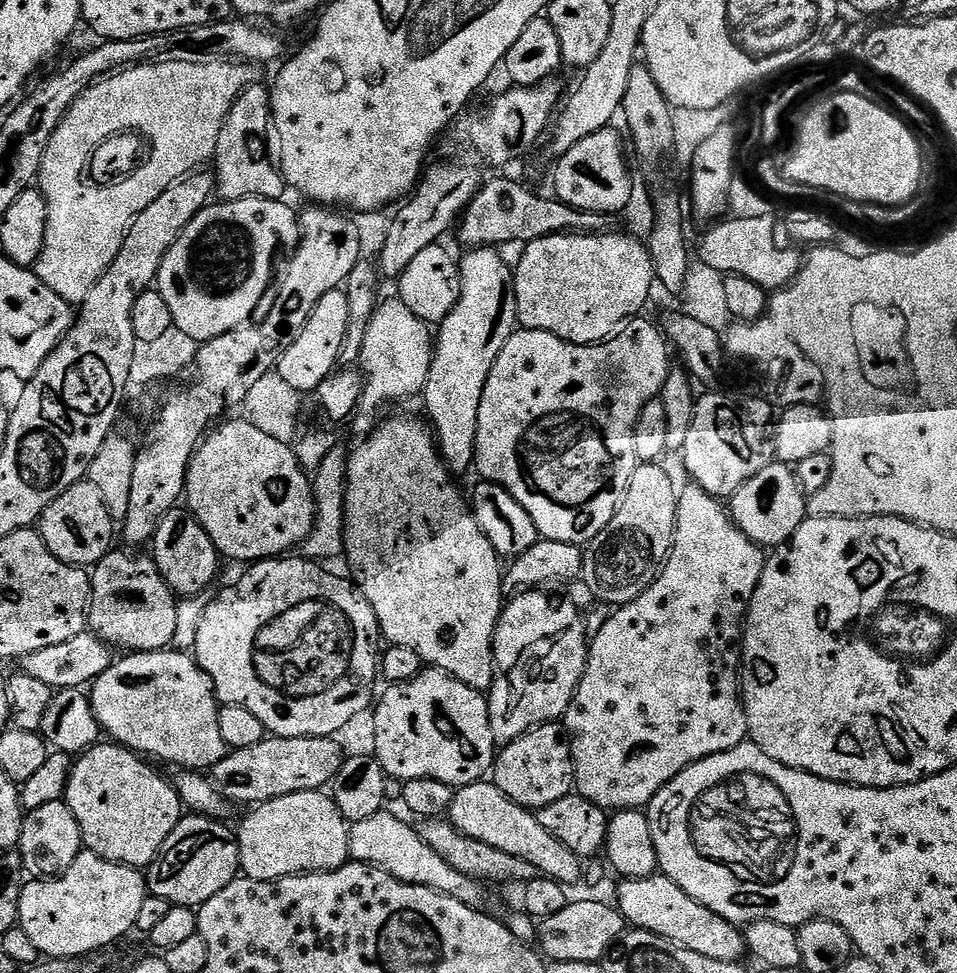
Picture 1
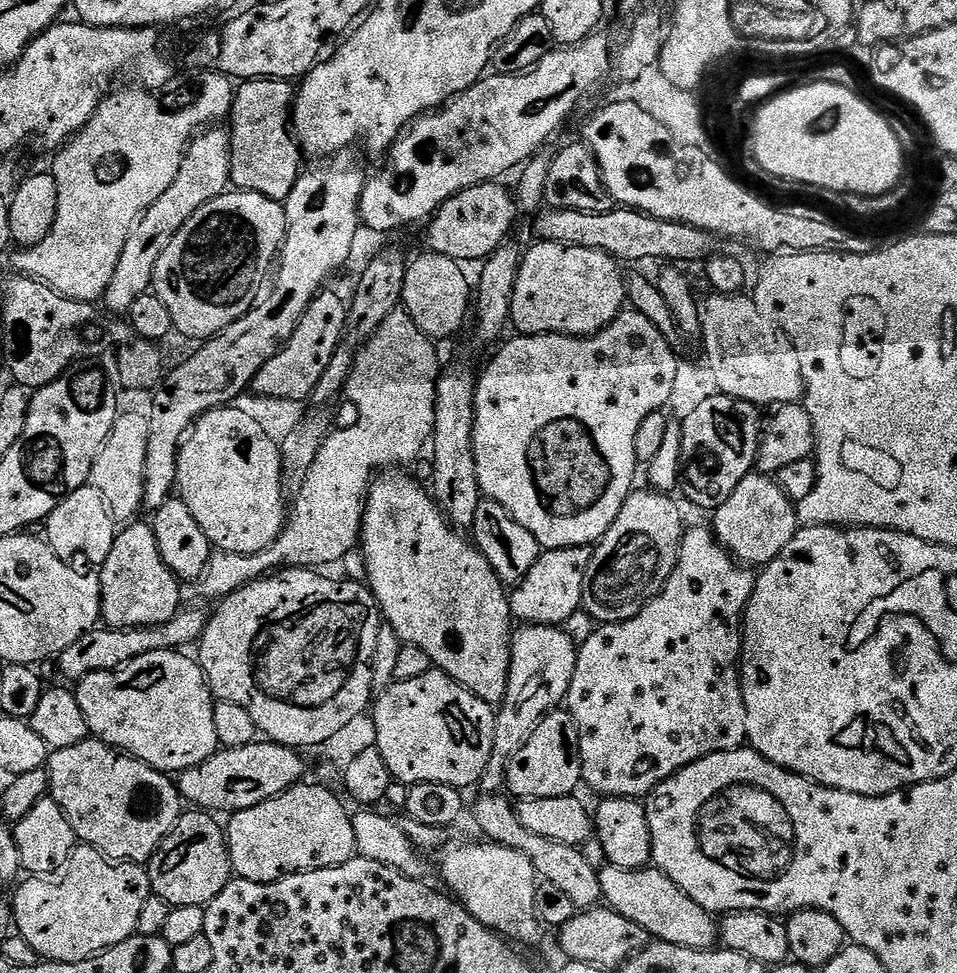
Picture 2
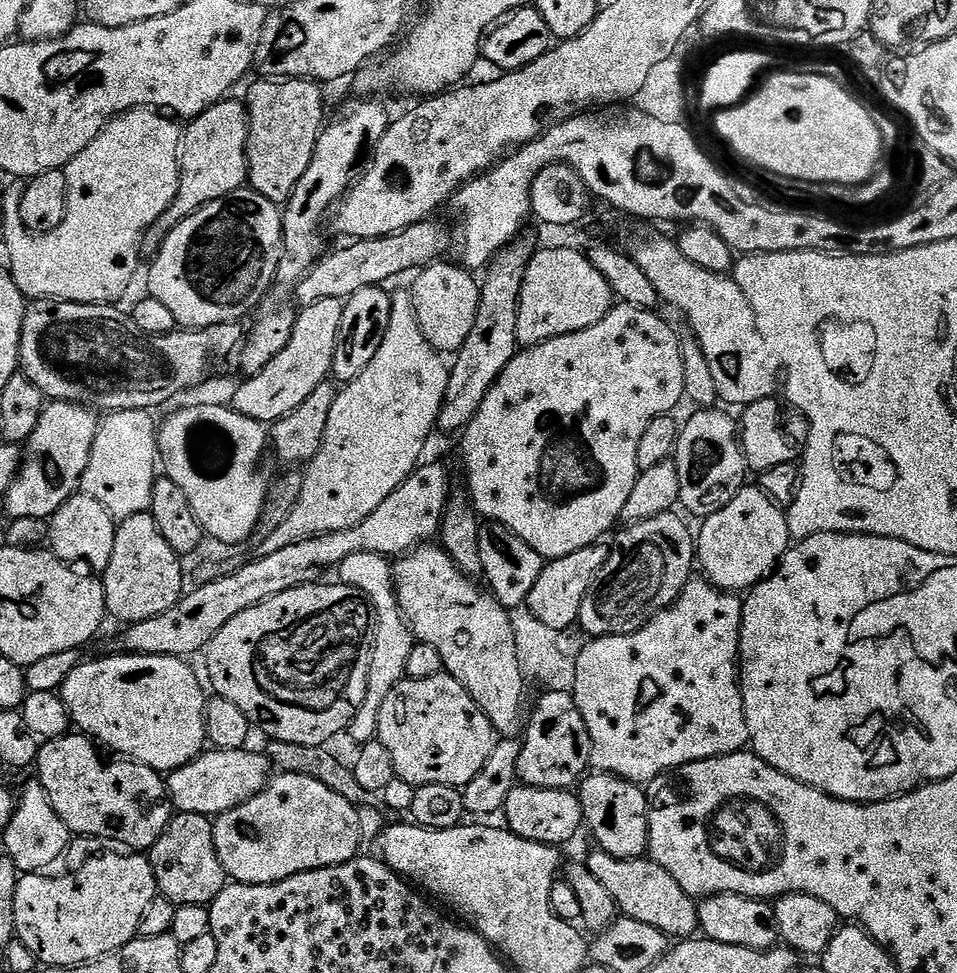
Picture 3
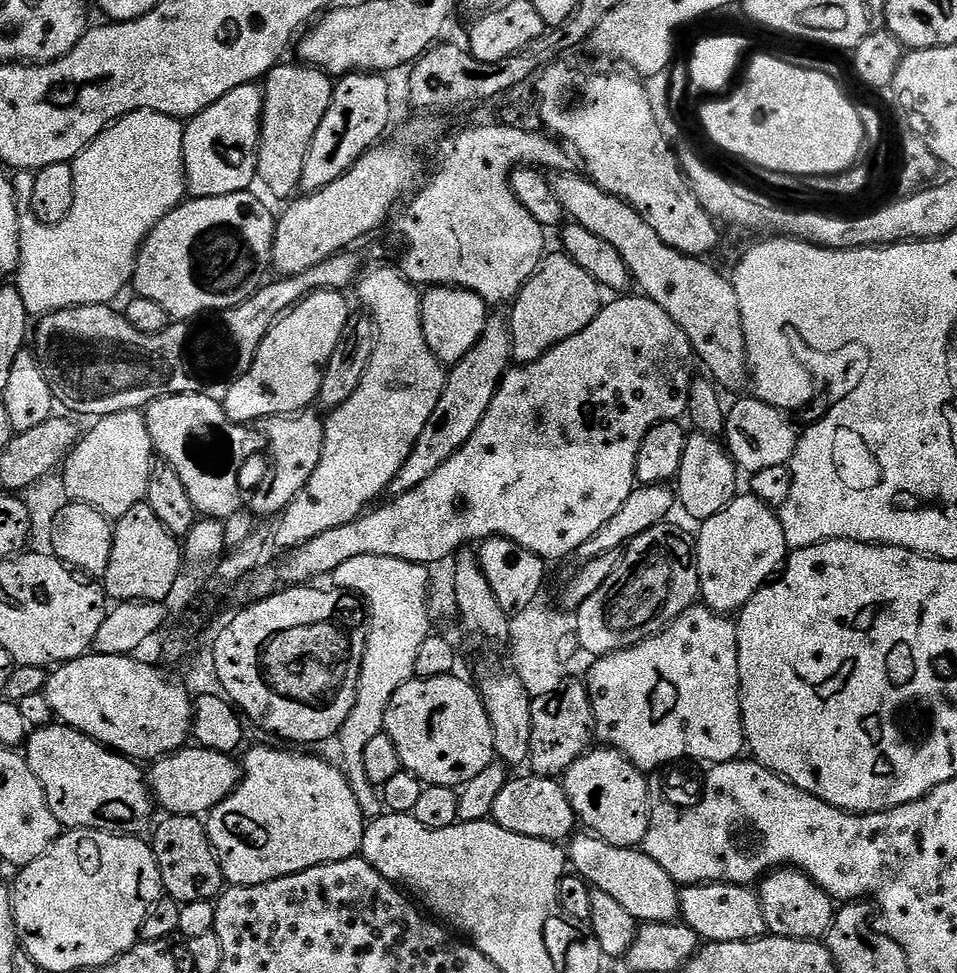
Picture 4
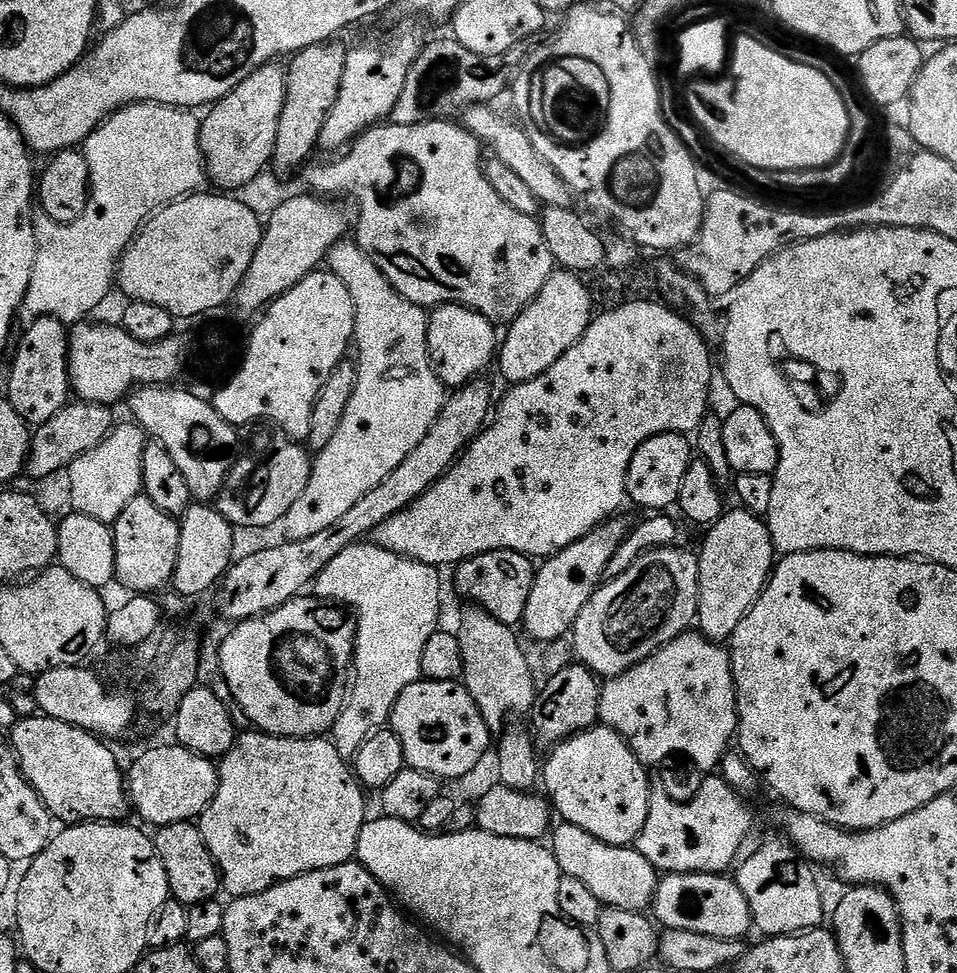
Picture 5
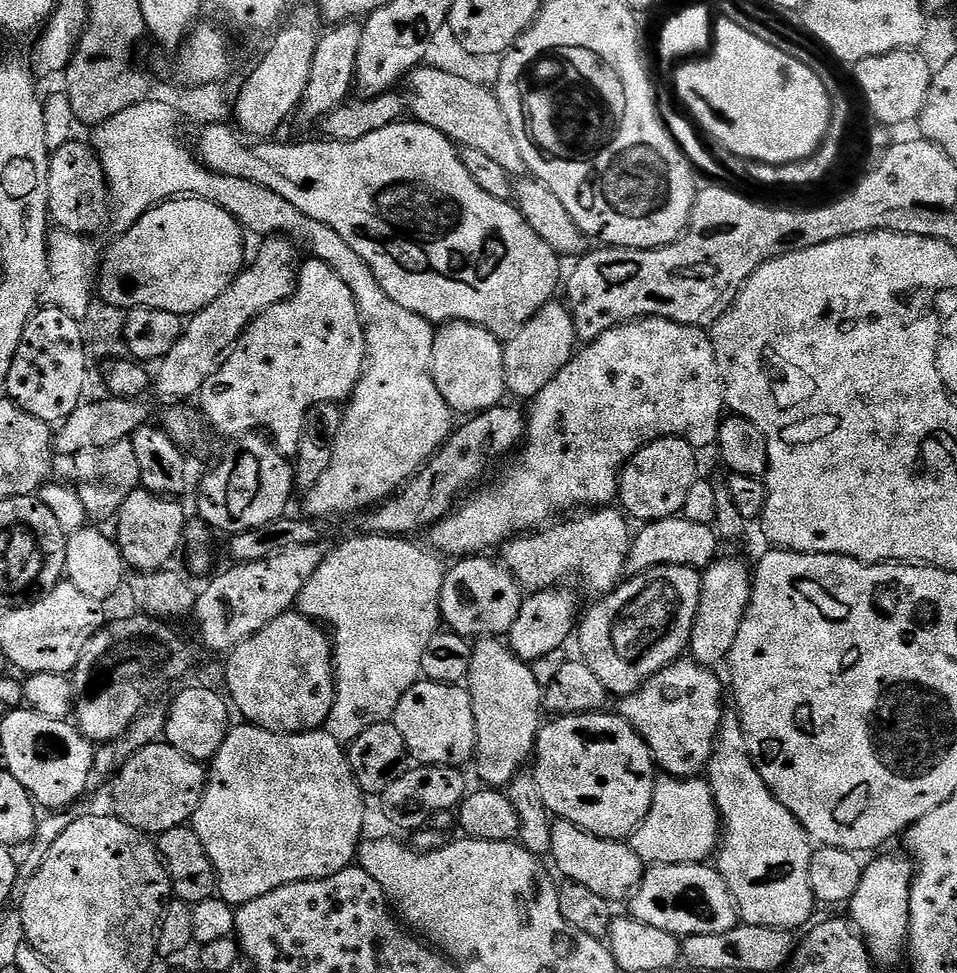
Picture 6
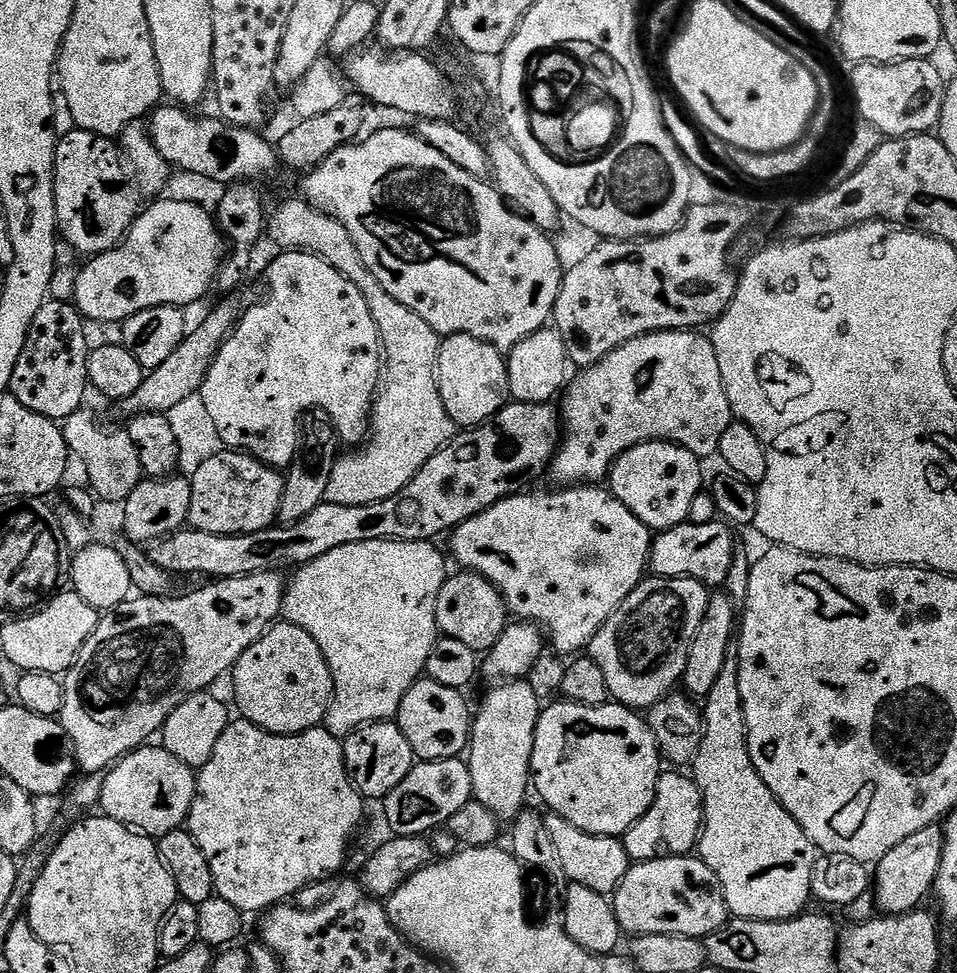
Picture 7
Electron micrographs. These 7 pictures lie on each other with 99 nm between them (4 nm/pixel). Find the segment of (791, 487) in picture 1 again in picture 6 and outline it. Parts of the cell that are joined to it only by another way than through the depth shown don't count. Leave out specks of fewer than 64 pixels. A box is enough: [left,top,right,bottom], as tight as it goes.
[690,556,754,669]

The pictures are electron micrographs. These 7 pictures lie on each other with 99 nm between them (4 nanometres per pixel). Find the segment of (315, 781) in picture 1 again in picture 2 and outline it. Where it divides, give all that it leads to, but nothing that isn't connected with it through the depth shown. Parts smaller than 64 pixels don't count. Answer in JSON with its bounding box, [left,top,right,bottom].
[178,742,304,814]

